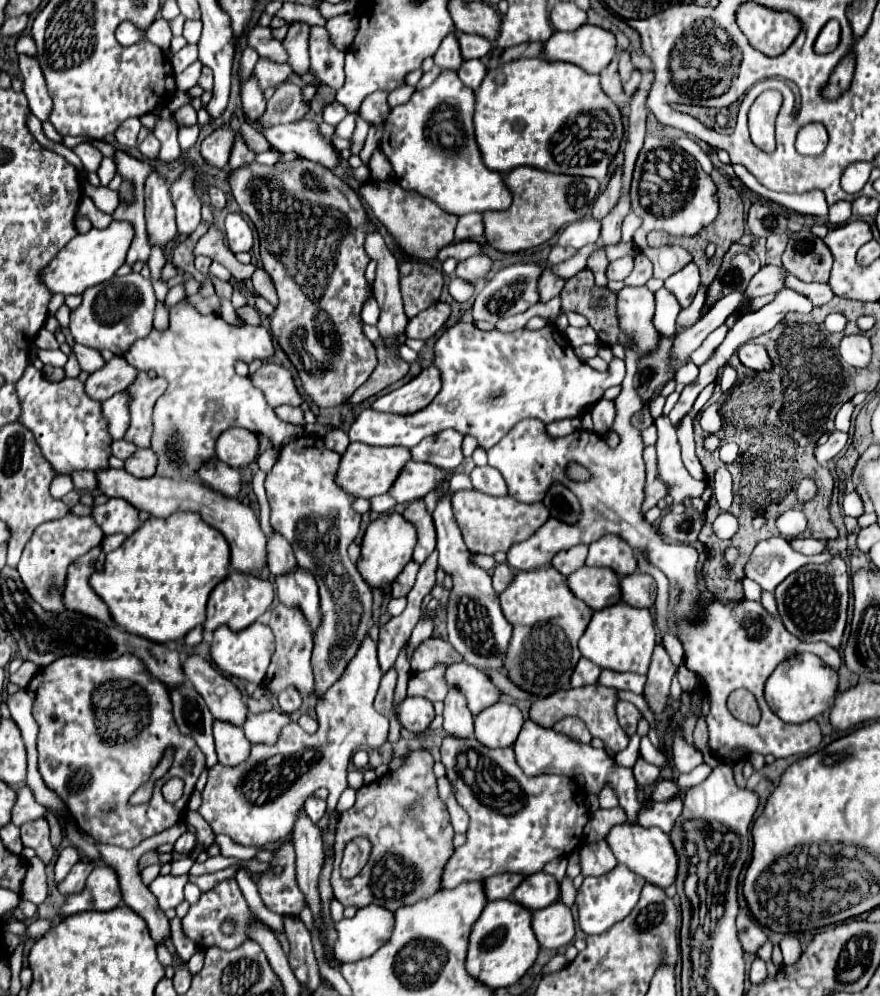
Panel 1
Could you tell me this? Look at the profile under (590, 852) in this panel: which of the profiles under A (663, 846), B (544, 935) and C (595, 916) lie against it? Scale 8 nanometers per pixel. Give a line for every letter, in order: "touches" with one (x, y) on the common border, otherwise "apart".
A: touches (611, 850)
B: apart
C: touches (602, 875)

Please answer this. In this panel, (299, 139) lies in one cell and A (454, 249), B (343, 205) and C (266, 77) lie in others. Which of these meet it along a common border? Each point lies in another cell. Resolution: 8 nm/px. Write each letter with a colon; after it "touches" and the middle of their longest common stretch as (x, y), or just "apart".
A: apart
B: touches (317, 162)
C: apart

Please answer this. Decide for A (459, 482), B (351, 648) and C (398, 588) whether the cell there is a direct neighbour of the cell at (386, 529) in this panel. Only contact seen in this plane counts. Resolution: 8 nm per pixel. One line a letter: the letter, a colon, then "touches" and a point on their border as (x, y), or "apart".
A: apart
B: touches (362, 576)
C: touches (399, 573)

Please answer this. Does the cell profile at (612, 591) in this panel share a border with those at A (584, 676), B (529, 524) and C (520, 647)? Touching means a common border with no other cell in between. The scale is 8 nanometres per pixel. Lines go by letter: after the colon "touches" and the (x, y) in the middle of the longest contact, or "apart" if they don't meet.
A: apart
B: apart
C: touches (576, 597)

